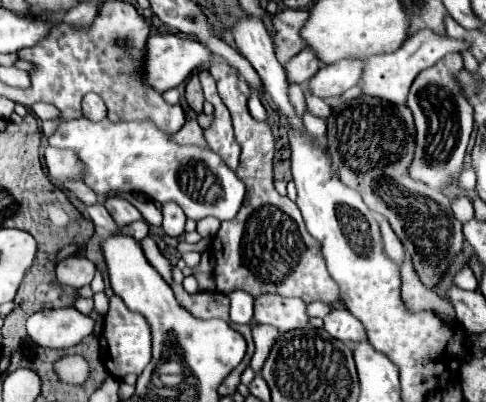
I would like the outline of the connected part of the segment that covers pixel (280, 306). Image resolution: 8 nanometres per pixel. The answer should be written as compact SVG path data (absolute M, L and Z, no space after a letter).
M257 297L254 301L254 319L263 324L282 327L282 331L300 329L308 325L306 303L302 299L286 297Z

